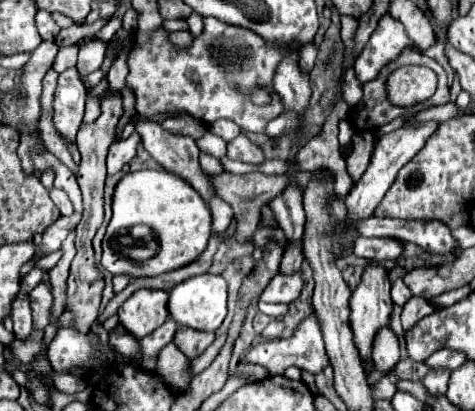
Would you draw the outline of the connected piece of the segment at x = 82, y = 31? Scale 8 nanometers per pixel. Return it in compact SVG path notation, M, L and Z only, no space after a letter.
M99 19L93 24L89 25L73 24L72 26L66 29L62 29L59 32L58 36L55 39L55 43L59 47L76 45L79 40L98 32L107 22L108 19Z

